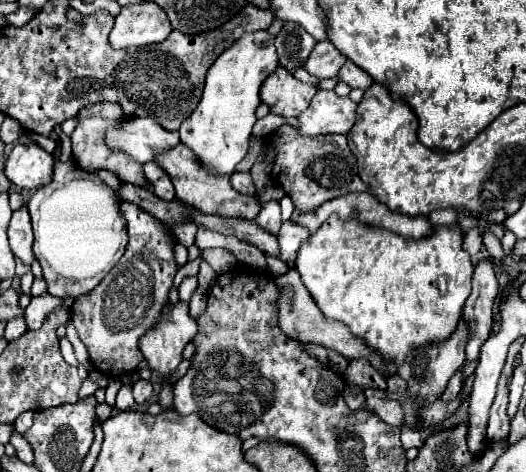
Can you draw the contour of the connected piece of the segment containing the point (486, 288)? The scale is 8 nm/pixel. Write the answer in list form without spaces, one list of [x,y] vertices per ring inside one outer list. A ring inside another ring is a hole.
[[[483,258],[475,266],[473,292],[463,306],[465,326],[469,330],[469,340],[465,346],[467,358],[465,358],[463,368],[479,358],[481,344],[489,338],[489,332],[493,326],[493,310],[491,308],[493,308],[497,294],[499,294],[499,286],[497,286],[497,278],[495,278],[495,268],[487,258]]]

